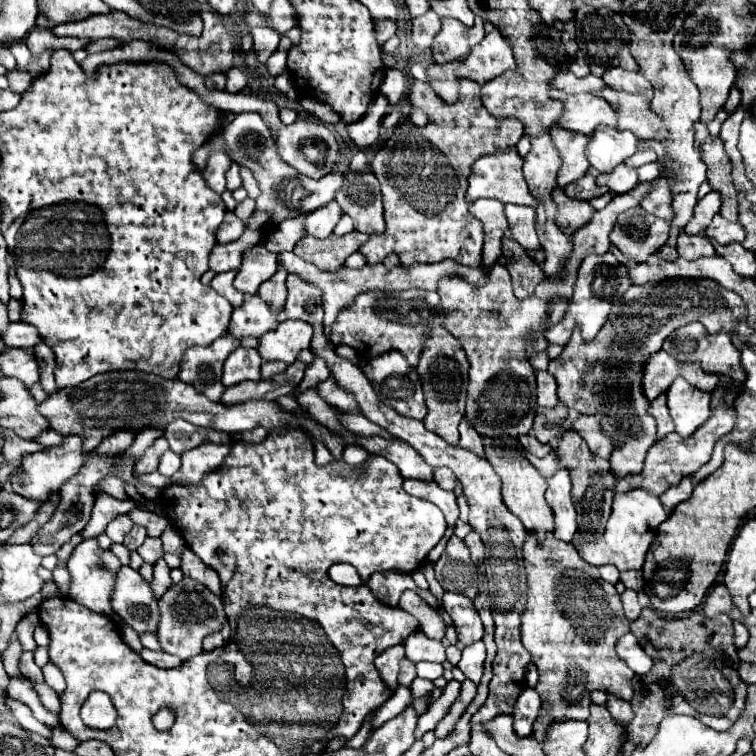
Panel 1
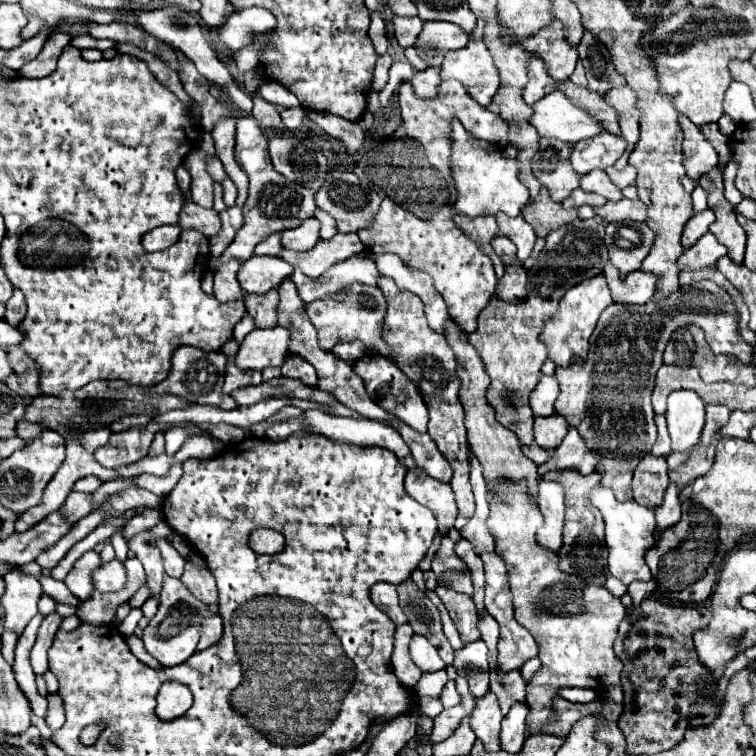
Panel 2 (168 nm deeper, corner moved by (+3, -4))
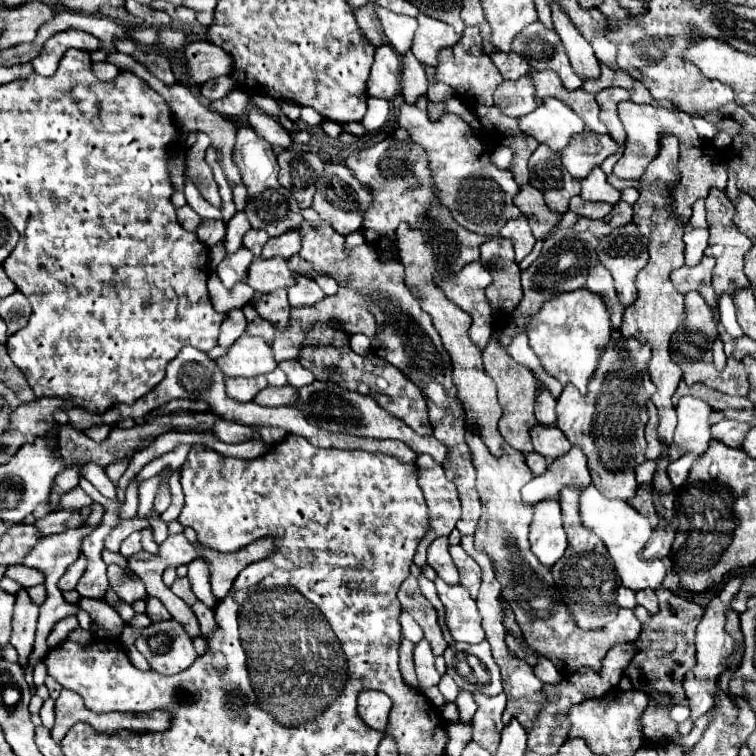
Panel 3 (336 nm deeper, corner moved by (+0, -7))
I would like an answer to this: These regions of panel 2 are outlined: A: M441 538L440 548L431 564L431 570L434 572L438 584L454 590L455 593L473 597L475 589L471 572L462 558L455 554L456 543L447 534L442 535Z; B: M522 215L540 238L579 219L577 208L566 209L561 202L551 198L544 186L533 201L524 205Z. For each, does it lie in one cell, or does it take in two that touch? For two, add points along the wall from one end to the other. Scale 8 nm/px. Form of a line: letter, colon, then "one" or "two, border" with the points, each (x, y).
A: one
B: one

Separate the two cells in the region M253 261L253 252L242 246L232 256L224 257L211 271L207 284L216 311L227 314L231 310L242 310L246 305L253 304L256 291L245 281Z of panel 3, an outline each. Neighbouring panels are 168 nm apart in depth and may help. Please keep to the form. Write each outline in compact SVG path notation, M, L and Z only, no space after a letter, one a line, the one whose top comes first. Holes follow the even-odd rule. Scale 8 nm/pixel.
M242 246L237 248L232 256L226 256L216 265L214 270L226 288L232 288L236 283L246 280L247 270L254 261L253 252Z
M215 270L211 271L207 284L214 309L223 314L234 309L242 310L246 305L253 304L256 296L256 291L246 281L226 288Z

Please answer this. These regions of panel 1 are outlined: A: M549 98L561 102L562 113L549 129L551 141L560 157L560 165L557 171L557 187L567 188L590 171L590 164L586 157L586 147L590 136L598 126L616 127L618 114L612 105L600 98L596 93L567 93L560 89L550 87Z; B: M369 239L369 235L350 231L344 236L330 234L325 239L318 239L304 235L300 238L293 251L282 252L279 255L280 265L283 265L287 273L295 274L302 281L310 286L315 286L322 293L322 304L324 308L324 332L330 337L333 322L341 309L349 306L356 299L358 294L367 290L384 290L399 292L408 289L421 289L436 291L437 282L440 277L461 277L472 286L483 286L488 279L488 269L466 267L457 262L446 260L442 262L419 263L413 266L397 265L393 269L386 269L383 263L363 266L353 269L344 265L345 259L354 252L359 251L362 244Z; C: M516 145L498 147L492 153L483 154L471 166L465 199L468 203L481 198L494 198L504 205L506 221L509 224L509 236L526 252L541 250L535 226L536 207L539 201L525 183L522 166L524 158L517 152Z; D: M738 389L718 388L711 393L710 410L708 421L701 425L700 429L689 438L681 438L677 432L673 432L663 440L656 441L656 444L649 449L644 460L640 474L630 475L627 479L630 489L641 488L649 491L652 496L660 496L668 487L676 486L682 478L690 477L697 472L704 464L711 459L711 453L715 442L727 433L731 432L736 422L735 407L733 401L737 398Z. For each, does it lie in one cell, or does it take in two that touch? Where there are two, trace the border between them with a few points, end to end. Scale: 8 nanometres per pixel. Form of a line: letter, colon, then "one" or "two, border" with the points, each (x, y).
A: two, border (554, 125), (572, 131), (589, 137)
B: two, border (291, 251), (312, 263), (318, 269), (334, 270), (340, 268), (343, 264)
C: two, border (503, 204), (529, 205), (535, 208)
D: one

